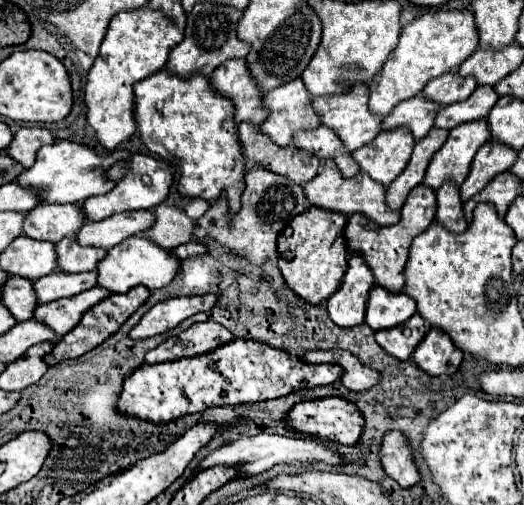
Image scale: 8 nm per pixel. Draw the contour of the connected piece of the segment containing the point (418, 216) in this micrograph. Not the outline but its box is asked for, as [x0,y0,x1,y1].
[346,184,436,292]

